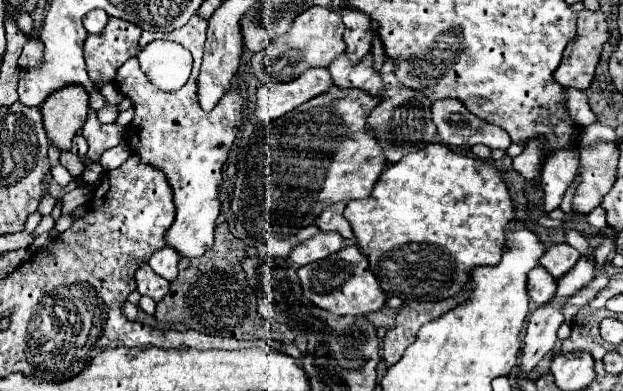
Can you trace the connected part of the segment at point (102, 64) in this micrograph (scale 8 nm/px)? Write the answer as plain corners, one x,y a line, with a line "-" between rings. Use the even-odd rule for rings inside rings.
109,18
99,34
89,34
85,40
87,74
95,88
113,82
117,70
137,54
141,28
119,18

